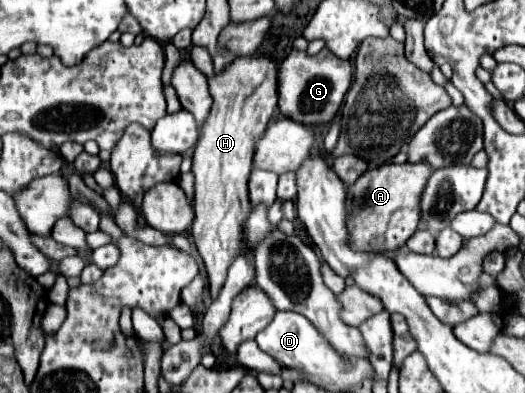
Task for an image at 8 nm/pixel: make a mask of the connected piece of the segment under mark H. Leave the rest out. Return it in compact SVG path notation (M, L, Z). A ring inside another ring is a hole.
M261 55L239 57L225 73L209 79L209 93L213 97L213 109L193 155L195 221L191 229L209 275L211 297L215 299L227 277L229 265L237 253L241 253L241 231L251 211L247 191L255 145L277 109L277 67L271 59Z

